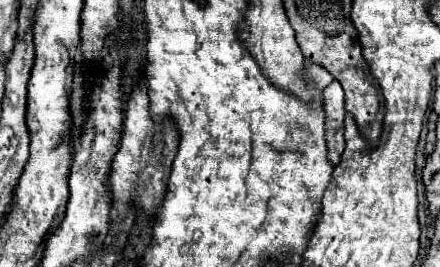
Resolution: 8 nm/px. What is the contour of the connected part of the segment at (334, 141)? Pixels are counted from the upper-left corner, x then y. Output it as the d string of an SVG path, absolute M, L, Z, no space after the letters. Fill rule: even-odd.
M333 80L325 90L325 140L329 148L329 160L331 164L339 164L343 148L345 148L345 138L343 138L343 118L345 118L345 98L343 98L343 88L337 80Z

